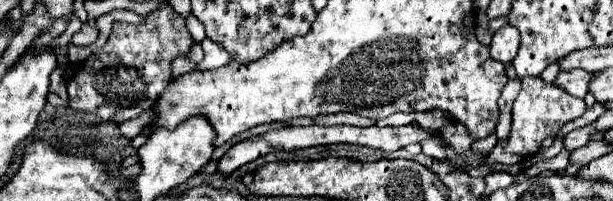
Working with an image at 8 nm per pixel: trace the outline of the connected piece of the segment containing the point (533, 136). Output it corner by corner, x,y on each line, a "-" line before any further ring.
527,76
527,80
523,80
523,88
513,104
513,124
511,124
511,136
505,142
497,142
497,146
489,152
489,154
475,154
473,150
469,150
467,154
455,154
453,148
447,144
447,160
451,164
471,164
477,166
481,162
487,164
519,164
525,156
535,154
541,148
541,142
547,136
557,136
559,128
569,122
579,118
585,112
585,102
581,98
575,96
567,96
567,92
563,92
561,88
555,88
555,84
551,82
543,82
539,76

